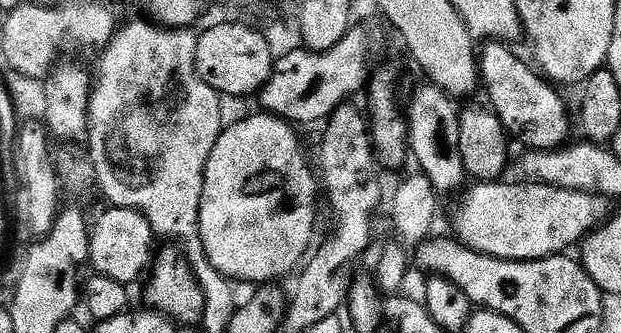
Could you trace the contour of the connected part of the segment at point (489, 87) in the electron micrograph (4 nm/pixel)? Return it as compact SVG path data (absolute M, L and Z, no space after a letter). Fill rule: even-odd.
M490 40L483 46L486 47L481 47L478 58L480 86L483 91L486 89L489 105L502 121L502 127L530 150L557 150L567 145L572 114L566 111L565 100L554 91L557 89L524 59L517 58L513 45Z

